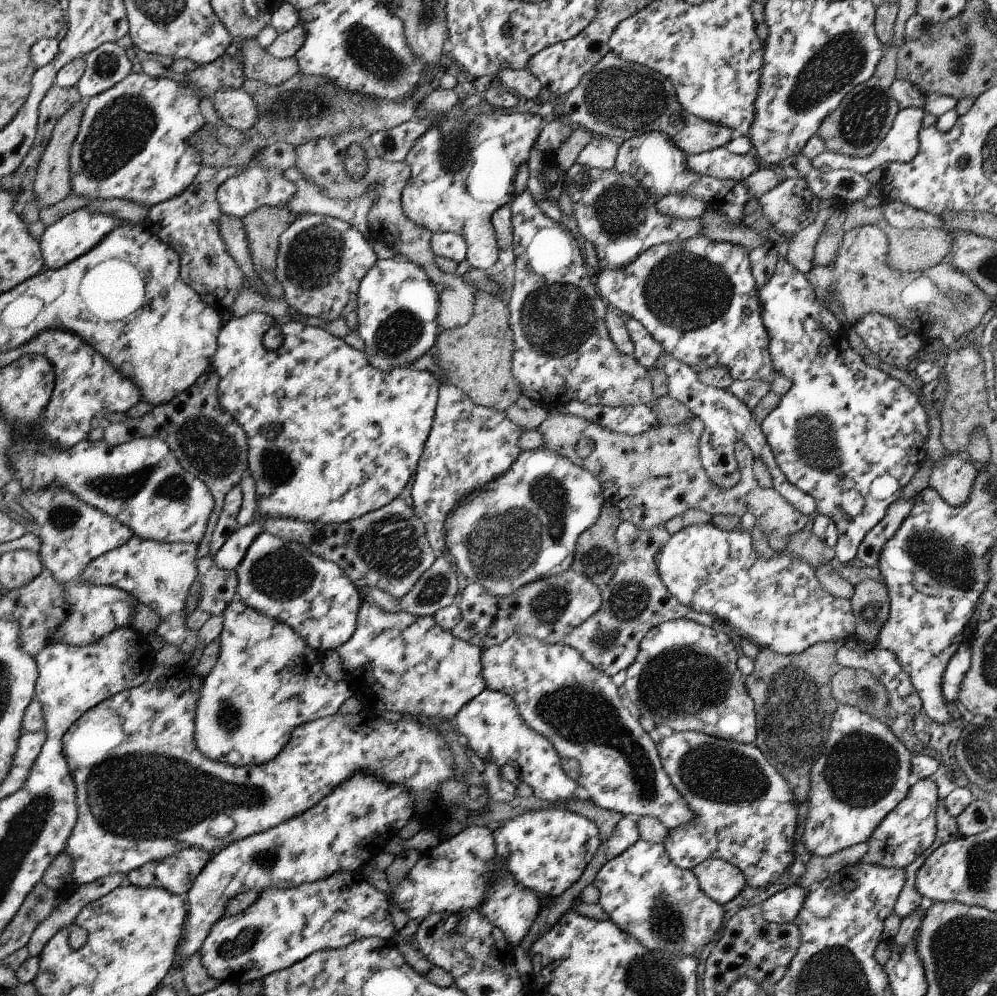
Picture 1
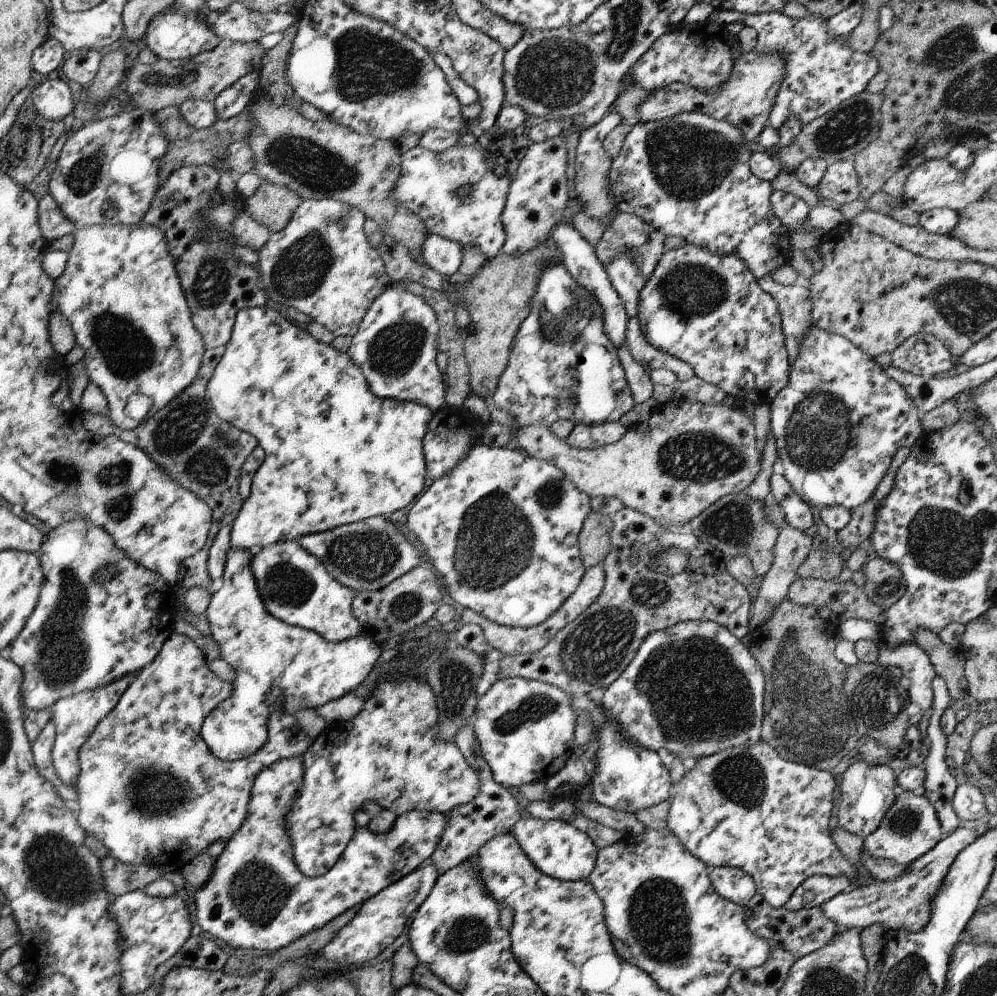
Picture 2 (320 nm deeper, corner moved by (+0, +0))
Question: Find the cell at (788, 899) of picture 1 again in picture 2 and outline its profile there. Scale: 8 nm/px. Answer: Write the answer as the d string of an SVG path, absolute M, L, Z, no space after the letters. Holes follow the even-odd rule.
M956 828L951 836L943 838L932 850L910 864L909 869L906 869L897 880L872 880L862 886L838 893L836 897L820 907L831 921L844 929L863 930L873 924L879 924L887 931L898 929L905 930L907 933L917 933L924 929L933 917L931 902L939 893L942 885L945 885L945 878L948 877L958 853L974 842L981 830L981 828L974 830Z

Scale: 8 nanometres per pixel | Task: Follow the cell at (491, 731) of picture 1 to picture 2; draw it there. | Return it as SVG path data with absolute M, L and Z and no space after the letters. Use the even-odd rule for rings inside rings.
M508 677L496 681L483 697L479 697L472 722L493 779L505 788L521 787L528 783L544 783L553 774L559 773L571 757L570 744L574 740L576 711L572 708L570 694L566 694L563 688L556 685L524 677Z

